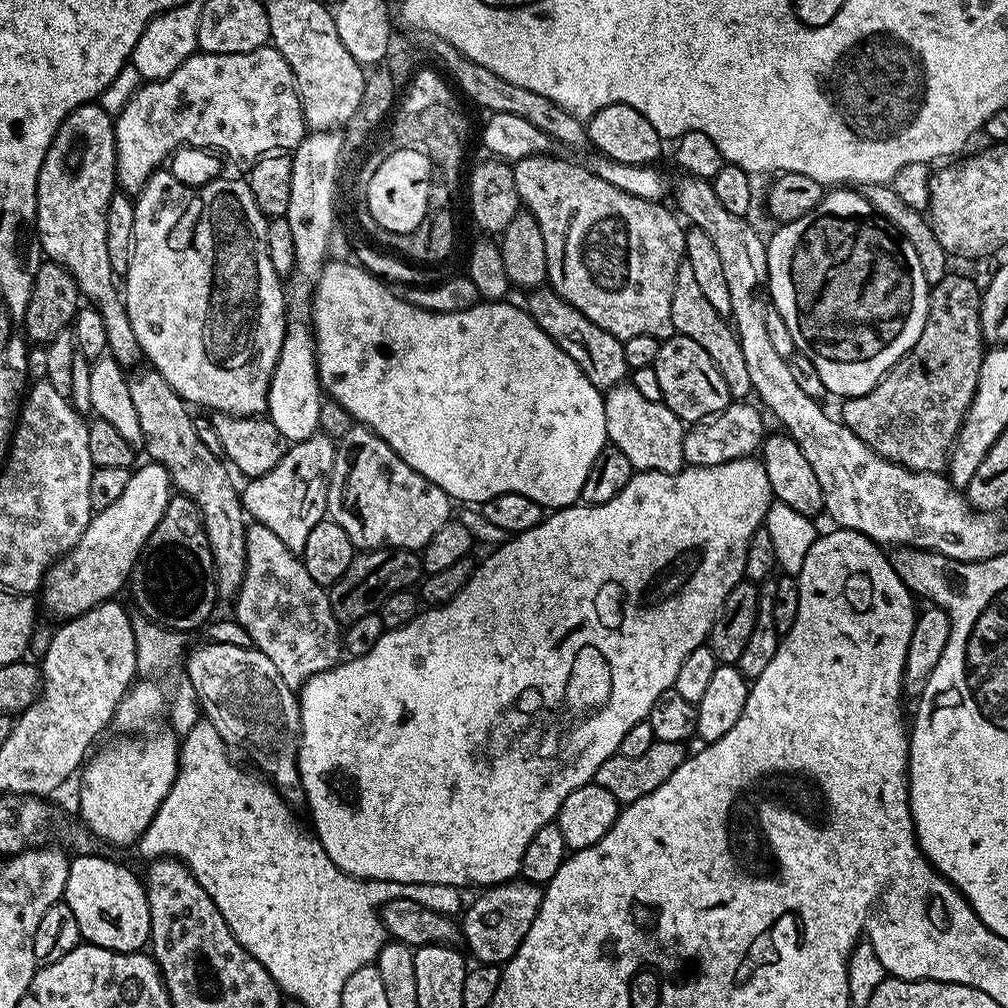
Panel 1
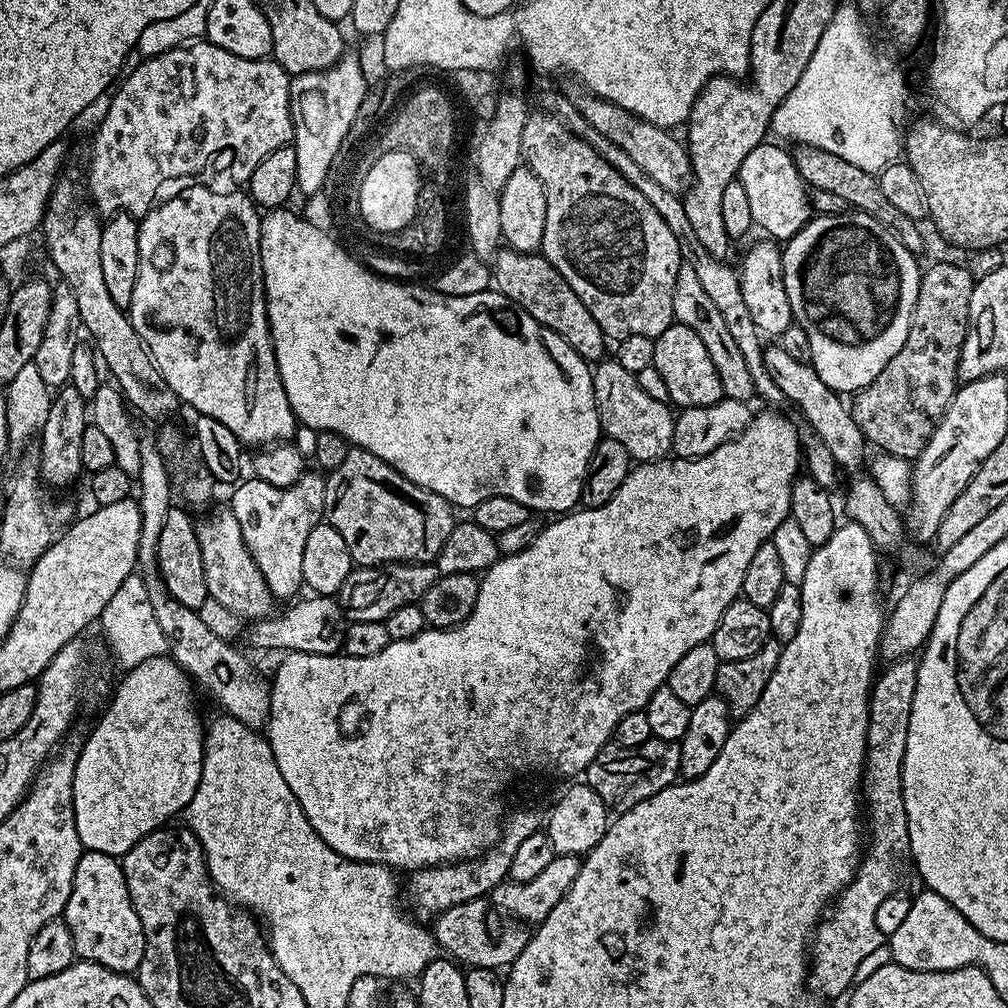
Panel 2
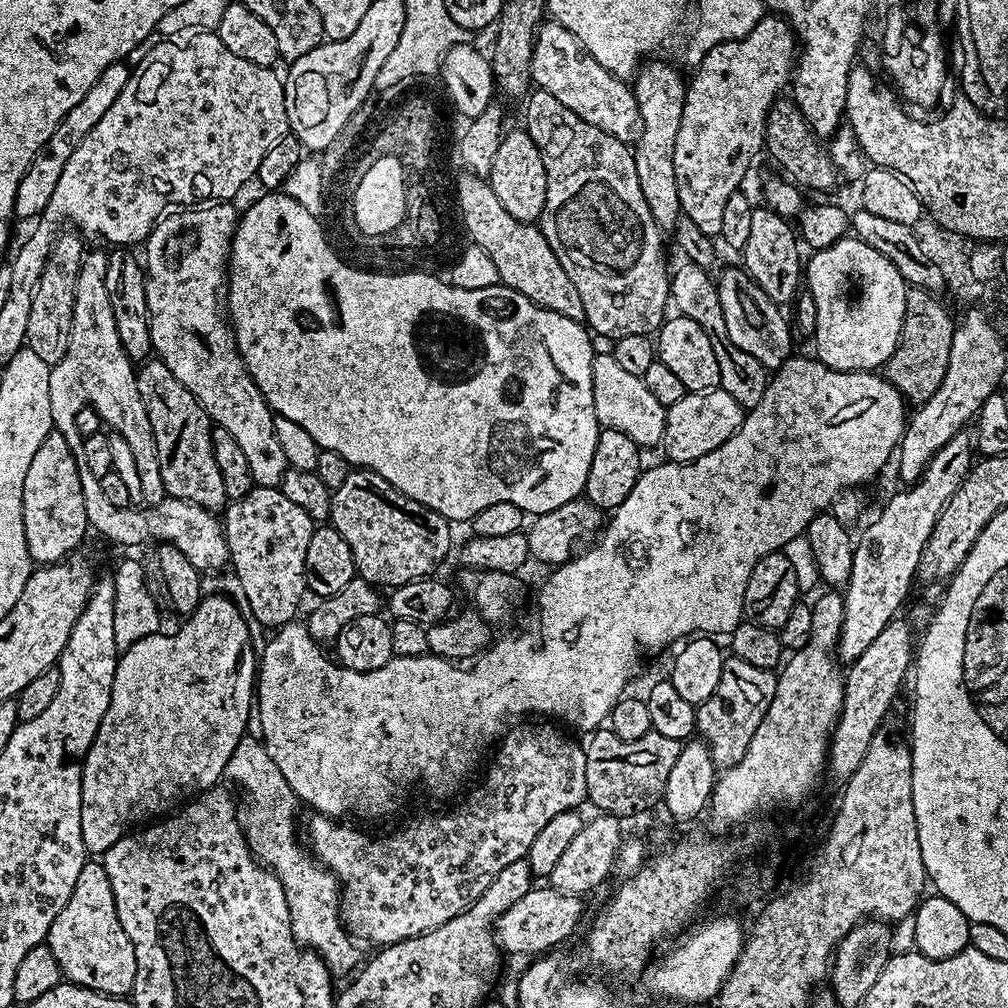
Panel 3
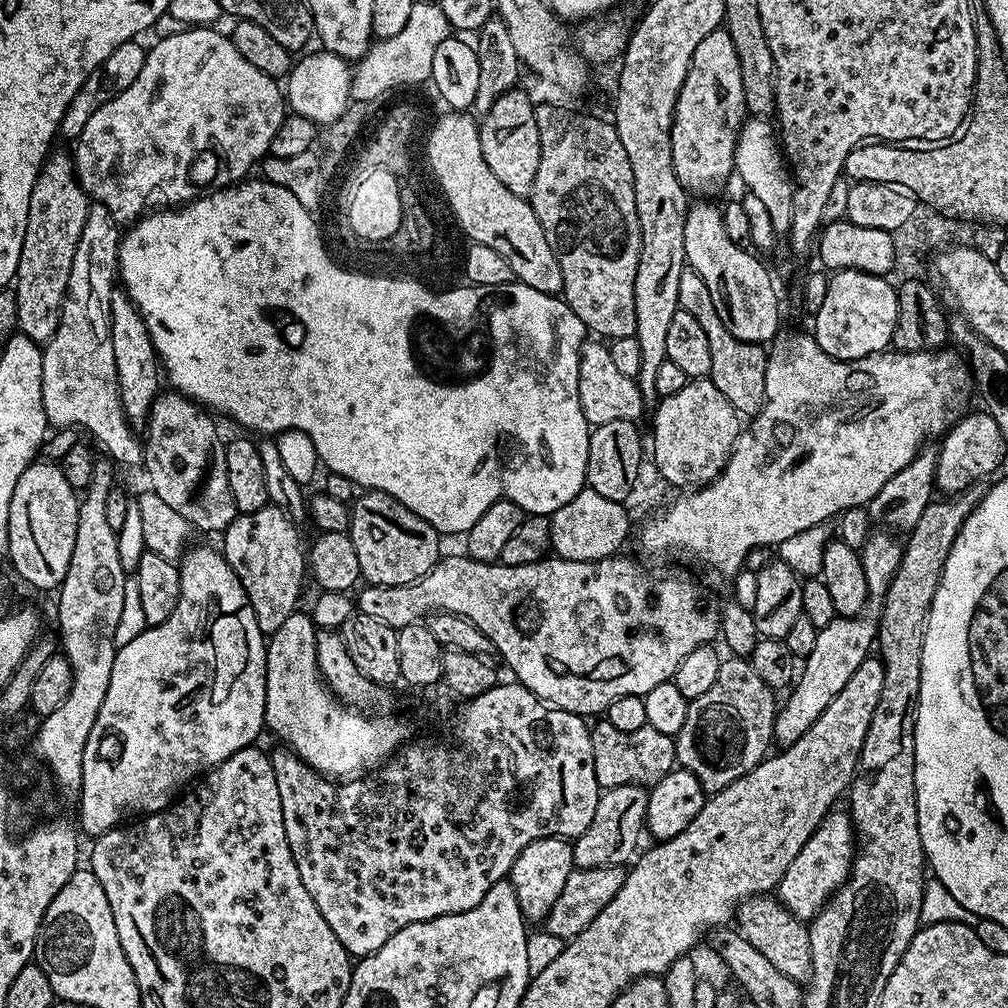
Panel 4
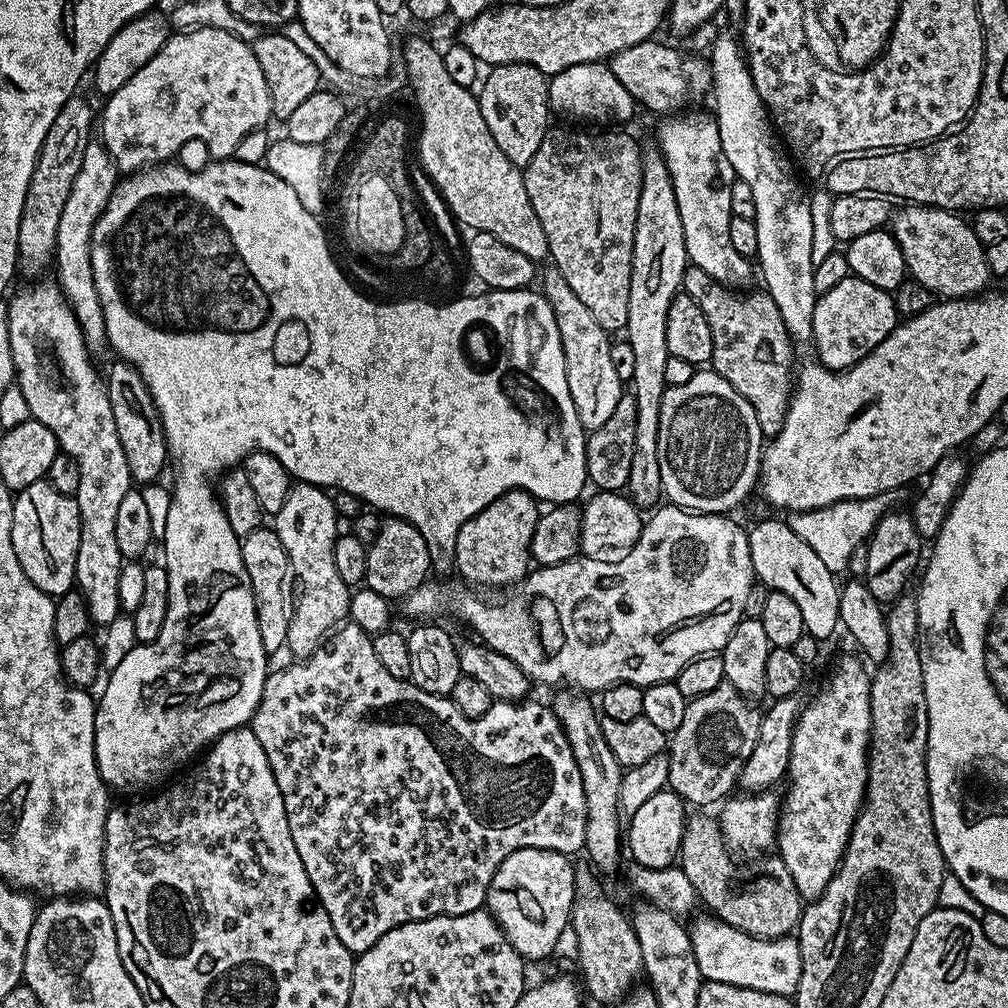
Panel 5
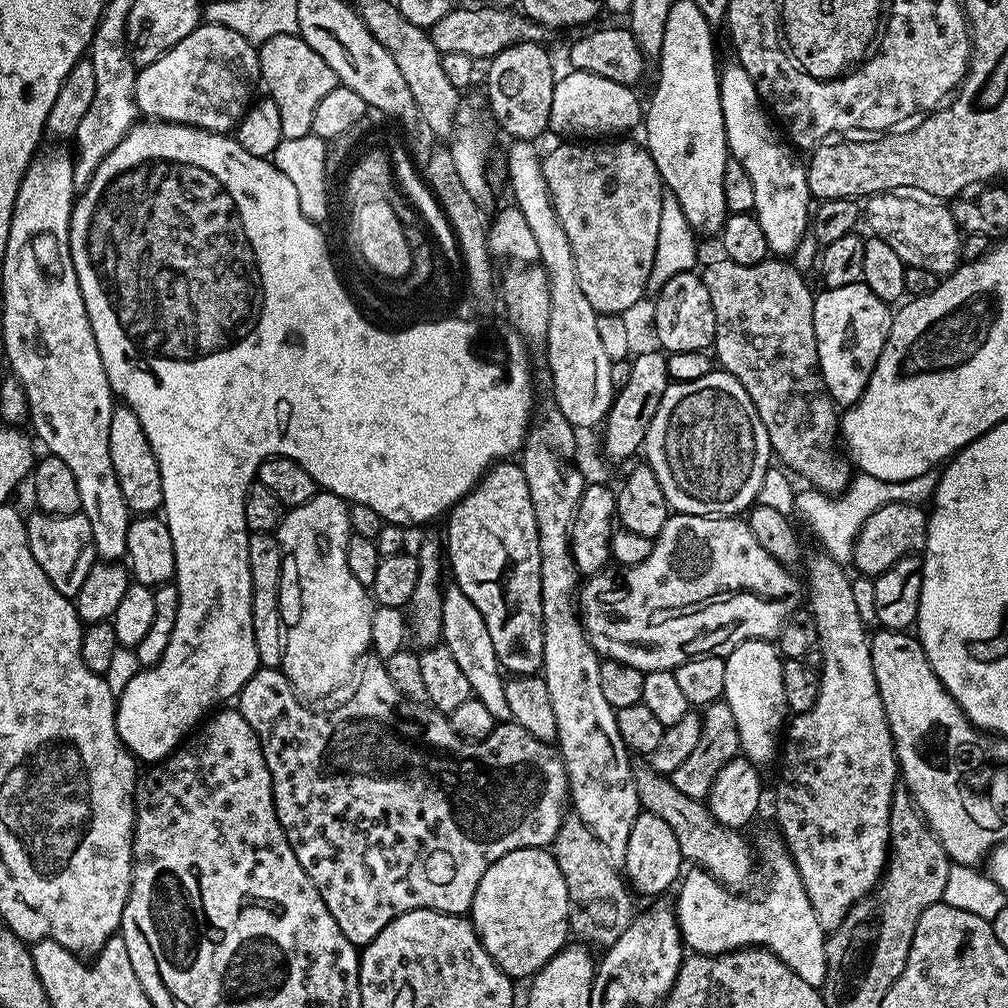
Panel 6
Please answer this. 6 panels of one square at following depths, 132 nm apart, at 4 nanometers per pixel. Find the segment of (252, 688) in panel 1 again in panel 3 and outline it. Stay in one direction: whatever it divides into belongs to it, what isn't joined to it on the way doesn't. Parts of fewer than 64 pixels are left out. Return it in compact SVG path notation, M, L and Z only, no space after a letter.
M85 251L84 261L78 270L78 286L74 290L74 322L62 362L50 367L50 414L52 426L63 436L74 432L75 415L86 407L93 408L100 416L101 425L121 436L134 454L138 479L142 486L140 500L145 505L156 505L166 493L162 486L162 468L158 466L158 446L150 430L142 394L138 394L137 369L134 361L124 352L114 326L114 309L106 295L106 262L108 252Z

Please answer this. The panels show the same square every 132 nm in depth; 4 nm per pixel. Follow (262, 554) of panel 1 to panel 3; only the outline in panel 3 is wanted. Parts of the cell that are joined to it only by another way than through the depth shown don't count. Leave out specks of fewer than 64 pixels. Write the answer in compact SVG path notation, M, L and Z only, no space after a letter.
M77 457L79 482L82 487L82 502L85 503L86 518L89 527L102 537L118 546L138 546L146 540L169 543L177 546L201 573L218 570L227 565L228 547L226 546L223 523L213 512L204 507L194 506L182 499L165 496L156 505L147 505L136 509L136 506L118 507L111 505L103 491L98 476L87 468L85 459Z

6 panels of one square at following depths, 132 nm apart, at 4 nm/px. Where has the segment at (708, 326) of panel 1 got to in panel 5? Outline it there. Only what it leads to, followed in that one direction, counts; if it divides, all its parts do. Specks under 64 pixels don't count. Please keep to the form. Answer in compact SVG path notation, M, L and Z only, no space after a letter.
M695 266L684 271L682 288L698 302L698 306L702 306L702 314L706 314L706 322L710 322L711 371L726 378L726 382L754 406L754 418L758 418L758 426L765 438L778 435L794 387L794 341L786 330L786 322L782 322L782 314L778 314L778 306L774 306L774 298L764 290L739 296L736 293L739 291L720 284L710 278L706 270Z

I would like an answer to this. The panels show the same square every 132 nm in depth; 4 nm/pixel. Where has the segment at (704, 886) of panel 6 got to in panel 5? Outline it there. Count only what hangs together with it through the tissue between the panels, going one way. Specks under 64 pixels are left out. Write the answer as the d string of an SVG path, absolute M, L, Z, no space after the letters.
M703 915L690 924L690 933L694 958L698 958L698 970L704 980L795 997L802 978L802 954L795 935L780 936L777 940L753 940L750 934L731 928L715 916Z

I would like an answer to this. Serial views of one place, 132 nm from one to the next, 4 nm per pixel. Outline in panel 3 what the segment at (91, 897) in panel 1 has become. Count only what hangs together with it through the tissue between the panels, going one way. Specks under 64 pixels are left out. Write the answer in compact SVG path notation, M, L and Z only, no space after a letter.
M89 859L82 866L78 874L78 882L74 882L74 894L70 894L58 918L54 918L46 943L48 949L54 954L54 958L58 960L61 977L67 983L77 984L107 996L127 997L131 993L136 973L134 946L126 930L122 930L122 922L118 922L118 914L114 906L114 890L110 890L110 878L106 878L106 870L99 859Z

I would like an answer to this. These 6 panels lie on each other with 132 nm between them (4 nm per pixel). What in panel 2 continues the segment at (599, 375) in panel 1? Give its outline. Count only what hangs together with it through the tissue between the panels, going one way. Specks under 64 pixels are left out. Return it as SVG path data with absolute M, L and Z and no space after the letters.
M507 246L501 247L494 257L494 288L506 298L526 310L530 318L542 322L554 334L558 334L583 360L599 362L605 359L606 337L602 326L594 322L594 314L586 310L582 298L570 290L570 282L558 274L558 270L540 252L516 252Z

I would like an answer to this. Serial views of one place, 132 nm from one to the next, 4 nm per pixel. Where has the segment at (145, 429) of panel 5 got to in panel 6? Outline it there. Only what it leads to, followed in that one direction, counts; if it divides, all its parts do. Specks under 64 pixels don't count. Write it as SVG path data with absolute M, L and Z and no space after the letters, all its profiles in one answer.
M123 402L113 407L110 418L110 462L118 478L122 498L126 498L129 513L156 514L163 509L162 474L158 470L158 458L154 450L150 450L150 438L146 438L146 430L142 430L138 414L134 414L132 407Z

